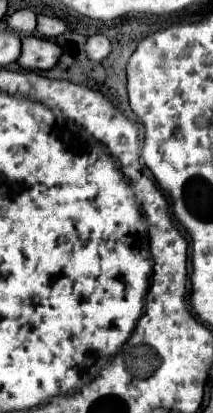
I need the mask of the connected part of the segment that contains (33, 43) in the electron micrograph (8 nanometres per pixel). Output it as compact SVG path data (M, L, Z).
M30 35L30 37L22 39L22 55L18 61L24 69L46 71L58 63L60 55L62 55L62 51L56 43Z

